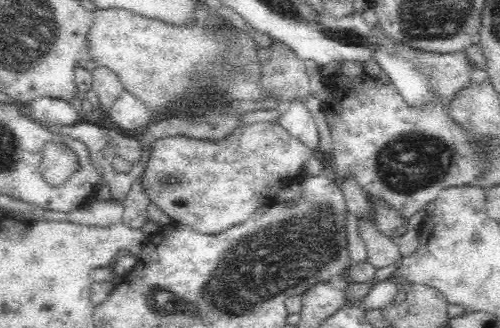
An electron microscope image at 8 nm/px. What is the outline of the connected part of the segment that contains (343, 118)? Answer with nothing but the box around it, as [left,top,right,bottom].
[320,72,480,242]

